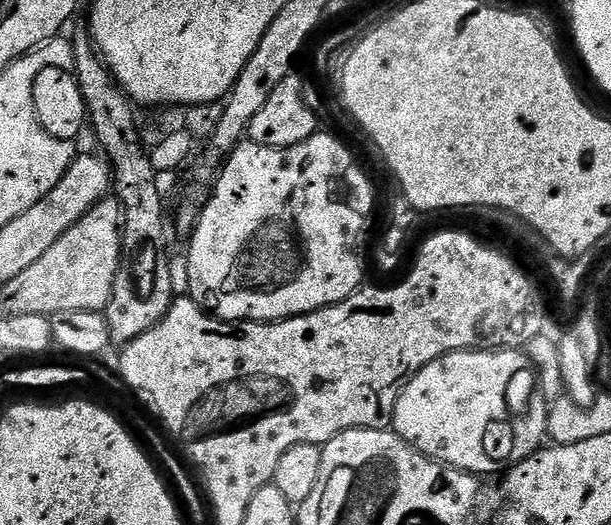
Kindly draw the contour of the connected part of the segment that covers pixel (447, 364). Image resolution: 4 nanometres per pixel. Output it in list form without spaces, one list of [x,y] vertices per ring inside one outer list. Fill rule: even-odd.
[[[477,349],[472,354],[469,351],[452,351],[451,354],[437,360],[435,371],[438,371],[445,379],[418,377],[408,380],[393,410],[392,430],[396,431],[398,437],[403,441],[410,443],[415,450],[421,451],[429,459],[436,459],[437,462],[444,463],[446,467],[456,467],[459,471],[478,477],[491,474],[496,467],[504,468],[506,465],[521,463],[527,457],[531,457],[535,452],[541,450],[549,434],[549,407],[538,388],[537,372],[525,353],[517,349]]]

